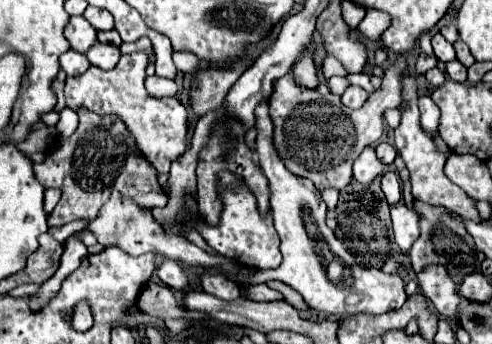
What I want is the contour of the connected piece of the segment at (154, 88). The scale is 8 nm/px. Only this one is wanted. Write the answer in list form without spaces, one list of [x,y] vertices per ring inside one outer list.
[[[158,75],[146,77],[146,89],[154,97],[172,97],[178,91],[178,87],[172,79],[164,79],[164,77],[158,77]]]

